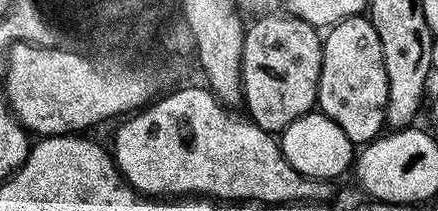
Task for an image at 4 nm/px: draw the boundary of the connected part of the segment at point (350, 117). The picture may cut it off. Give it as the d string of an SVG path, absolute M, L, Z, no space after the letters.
M348 17L325 33L317 98L319 111L336 122L351 143L362 146L381 133L386 119L387 71L379 35L367 17Z

